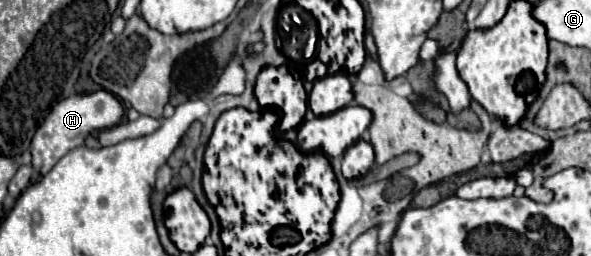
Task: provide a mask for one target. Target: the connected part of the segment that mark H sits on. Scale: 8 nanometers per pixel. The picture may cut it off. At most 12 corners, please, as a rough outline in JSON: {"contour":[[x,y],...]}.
{"contour":[[73,94],[33,136],[33,168],[47,174],[93,130],[119,124],[121,102]]}

